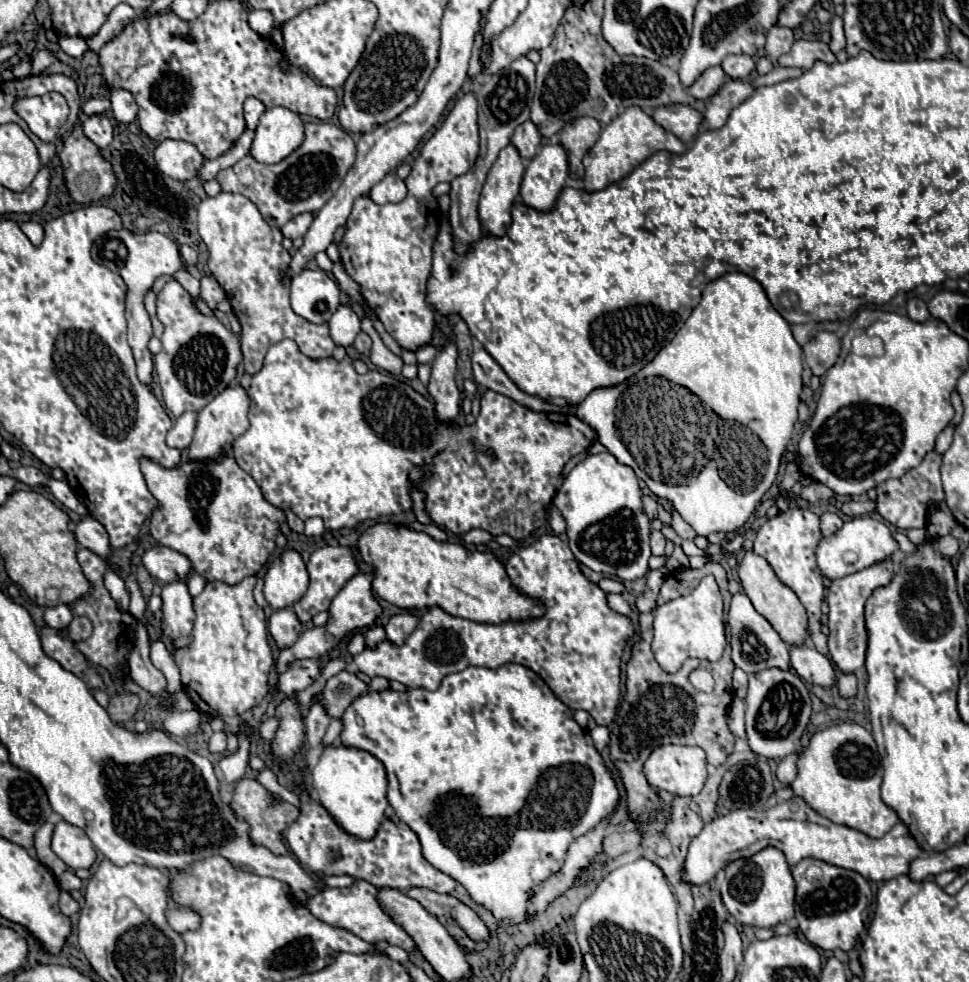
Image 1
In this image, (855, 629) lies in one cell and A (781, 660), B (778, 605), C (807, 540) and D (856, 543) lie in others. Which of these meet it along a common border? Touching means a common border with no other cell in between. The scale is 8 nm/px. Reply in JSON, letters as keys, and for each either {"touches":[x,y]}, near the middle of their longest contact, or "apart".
{"A":"apart","B":"apart","C":{"touches":[828,646]},"D":{"touches":[862,569]}}

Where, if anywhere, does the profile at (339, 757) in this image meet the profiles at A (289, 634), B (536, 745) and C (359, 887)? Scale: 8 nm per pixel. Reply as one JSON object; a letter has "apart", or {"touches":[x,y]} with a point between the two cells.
{"A":"apart","B":{"touches":[369,753]},"C":"apart"}

